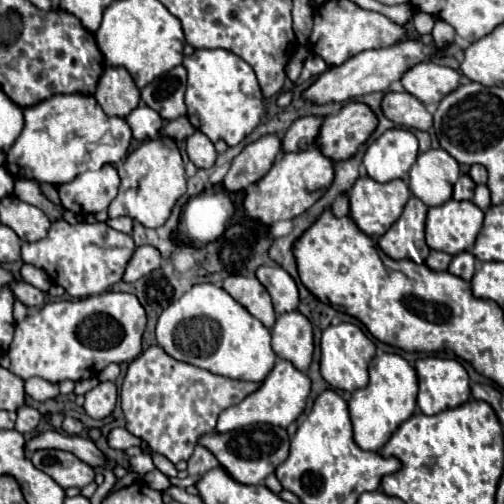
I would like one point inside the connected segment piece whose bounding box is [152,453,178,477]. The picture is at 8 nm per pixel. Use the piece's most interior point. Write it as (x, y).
(161, 463)

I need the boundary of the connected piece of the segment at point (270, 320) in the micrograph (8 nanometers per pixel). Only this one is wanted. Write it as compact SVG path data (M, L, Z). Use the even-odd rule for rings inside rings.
M227 277L223 289L241 303L255 319L259 319L267 329L275 325L275 311L267 289L255 277Z

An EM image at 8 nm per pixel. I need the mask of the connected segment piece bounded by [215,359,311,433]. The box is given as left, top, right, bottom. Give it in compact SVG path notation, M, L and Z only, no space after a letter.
M279 359L273 367L273 371L265 377L265 381L261 383L261 387L257 391L253 391L241 403L225 409L219 415L215 431L225 433L225 431L231 431L231 429L239 429L243 425L251 425L251 423L273 423L273 425L279 425L279 427L287 427L305 409L309 391L311 391L311 379L303 371L295 369L291 361Z

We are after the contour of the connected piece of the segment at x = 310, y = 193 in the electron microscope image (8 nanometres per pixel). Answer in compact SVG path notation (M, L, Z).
M319 149L283 153L273 167L263 175L255 185L251 185L243 199L245 215L263 223L273 225L281 219L295 219L305 213L331 185L333 181L333 163Z

